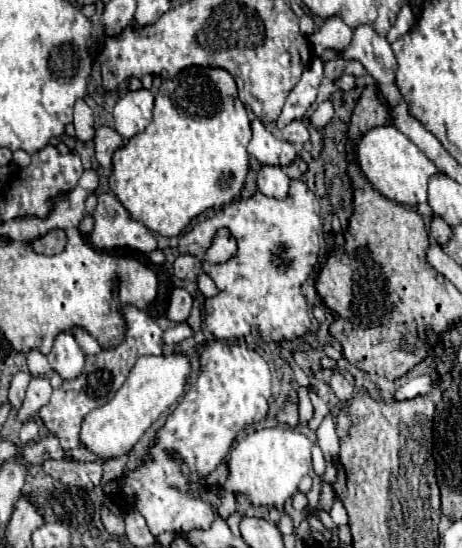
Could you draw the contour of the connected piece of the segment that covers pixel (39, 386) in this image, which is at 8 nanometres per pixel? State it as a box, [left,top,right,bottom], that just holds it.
[19,376,51,422]

